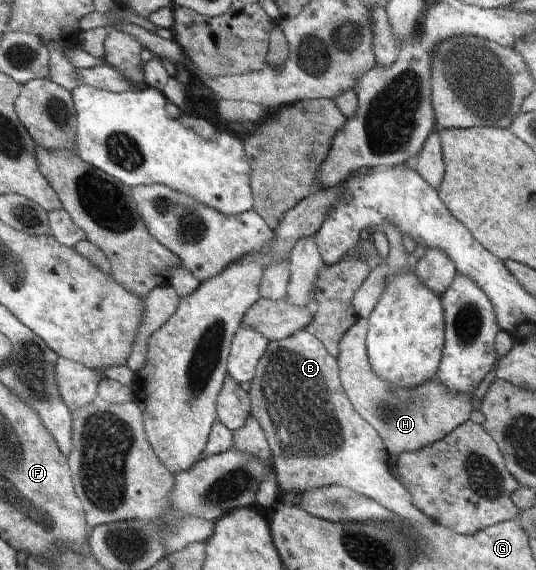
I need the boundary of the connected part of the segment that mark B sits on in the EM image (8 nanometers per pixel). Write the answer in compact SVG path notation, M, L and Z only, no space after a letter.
M299 329L287 338L269 341L250 383L250 414L263 429L267 444L272 450L270 463L283 493L301 493L315 487L341 485L359 496L378 502L404 520L424 525L435 523L413 504L411 493L390 473L390 466L387 464L389 453L383 439L353 408L340 379L338 359L327 352L318 338L305 329Z

